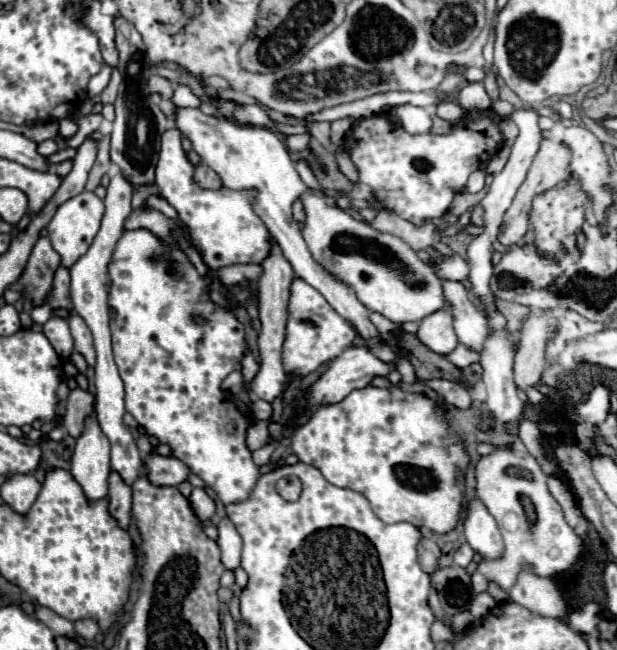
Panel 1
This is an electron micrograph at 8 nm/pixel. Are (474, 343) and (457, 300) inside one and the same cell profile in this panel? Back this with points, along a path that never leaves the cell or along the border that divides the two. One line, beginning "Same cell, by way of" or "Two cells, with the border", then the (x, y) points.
Same cell, by way of (467, 322)

